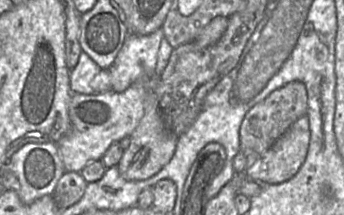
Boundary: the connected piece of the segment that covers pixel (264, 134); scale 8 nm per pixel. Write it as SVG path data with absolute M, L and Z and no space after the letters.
M291 81L272 91L265 99L254 105L244 116L240 129L240 151L255 151L259 155L265 153L270 146L294 123L307 112L307 92L305 85Z

